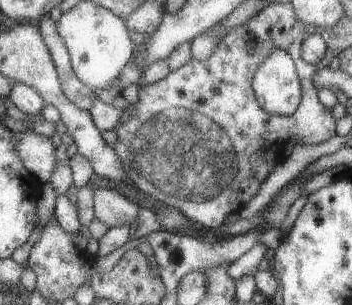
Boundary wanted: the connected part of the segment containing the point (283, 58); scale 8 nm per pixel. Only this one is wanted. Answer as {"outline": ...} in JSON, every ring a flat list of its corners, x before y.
{"outline":[[275,49,256,70,252,87,266,113,293,114,302,99,302,86,291,51]]}

